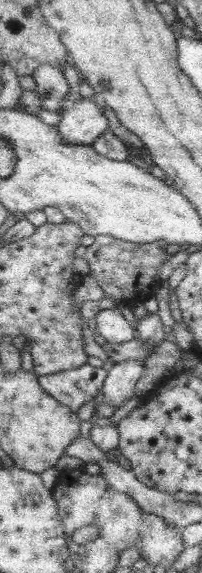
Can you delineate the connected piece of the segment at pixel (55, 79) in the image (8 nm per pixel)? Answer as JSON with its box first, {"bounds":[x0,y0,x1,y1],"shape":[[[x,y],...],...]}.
{"bounds":[33,63,72,112],"shape":[[[45,63],[40,66],[33,78],[36,83],[35,92],[40,96],[43,109],[57,112],[59,108],[63,108],[65,102],[66,106],[71,105],[71,101],[67,101],[67,94],[72,88],[63,76],[63,70]]]}

